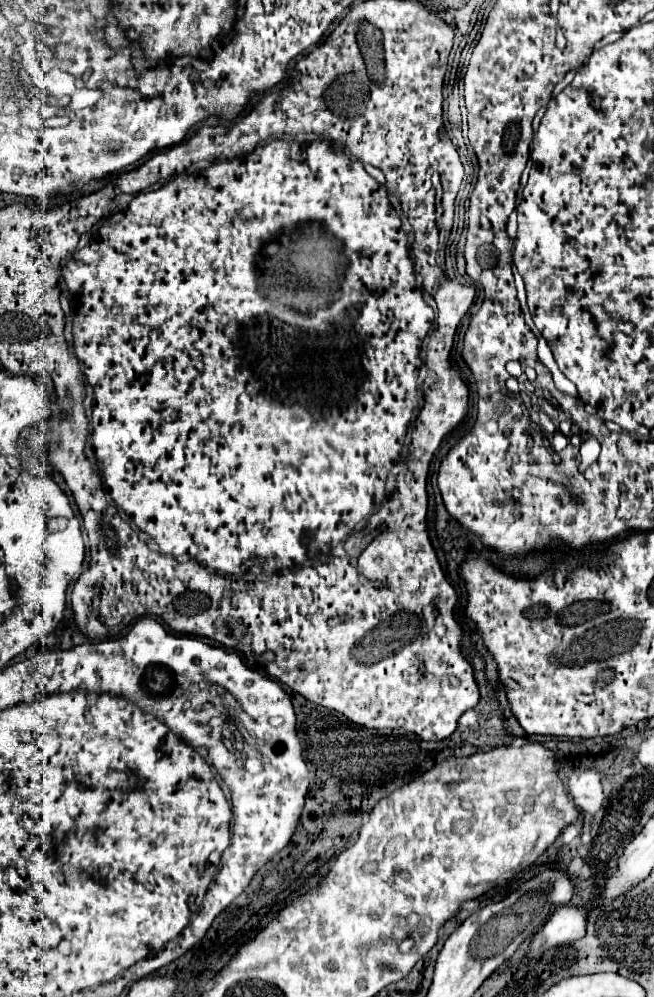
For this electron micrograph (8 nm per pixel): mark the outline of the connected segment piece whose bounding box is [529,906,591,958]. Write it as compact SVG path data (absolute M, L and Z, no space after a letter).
M561 906L551 914L551 918L545 922L545 926L533 936L531 952L529 956L535 958L535 954L541 954L543 950L571 944L585 936L585 924L587 924L587 910L591 906Z

